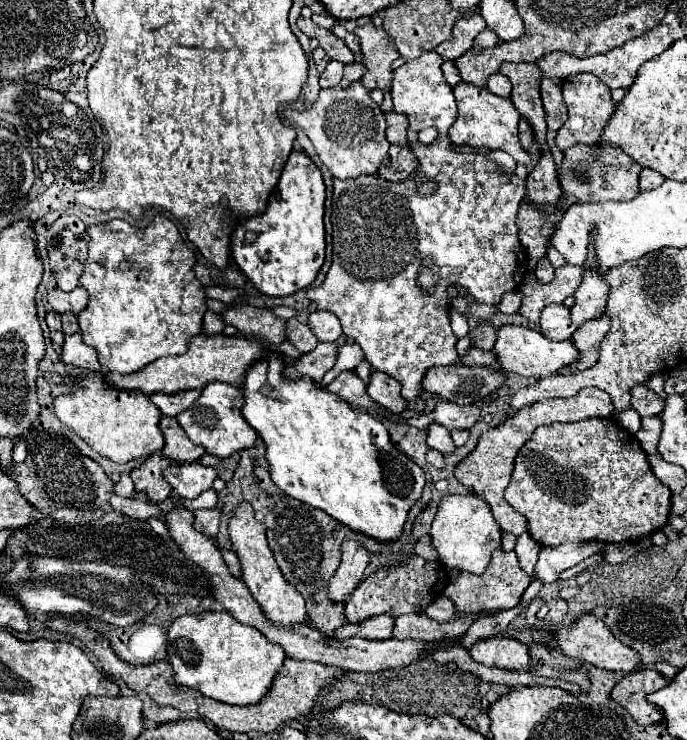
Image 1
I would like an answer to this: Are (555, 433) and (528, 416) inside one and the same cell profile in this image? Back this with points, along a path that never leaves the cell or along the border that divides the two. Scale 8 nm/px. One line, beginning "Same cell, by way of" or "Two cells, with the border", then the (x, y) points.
Two cells, with the border (513, 471), (518, 452), (540, 426), (555, 424), (556, 422), (577, 422), (593, 417), (607, 417)

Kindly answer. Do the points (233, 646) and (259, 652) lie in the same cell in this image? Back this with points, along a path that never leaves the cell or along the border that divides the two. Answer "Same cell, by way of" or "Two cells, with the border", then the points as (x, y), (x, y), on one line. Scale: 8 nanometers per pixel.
Same cell, by way of (246, 653)

